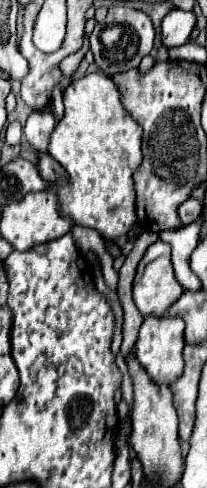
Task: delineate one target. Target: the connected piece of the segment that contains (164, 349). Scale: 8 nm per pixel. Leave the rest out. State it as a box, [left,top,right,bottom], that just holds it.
[135,317,185,385]

